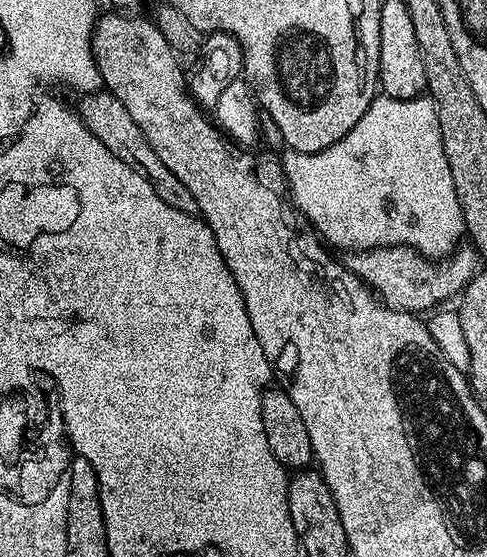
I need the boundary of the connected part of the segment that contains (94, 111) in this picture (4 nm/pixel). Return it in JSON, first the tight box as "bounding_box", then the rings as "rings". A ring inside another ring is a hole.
{"bounding_box":[78,89,196,215],"rings":[[[97,89],[85,94],[81,99],[84,100],[81,101],[80,107],[78,106],[78,114],[86,129],[90,129],[90,133],[94,133],[94,137],[98,137],[98,141],[102,141],[102,145],[106,145],[106,149],[110,149],[110,153],[118,157],[118,161],[130,165],[130,169],[134,169],[138,174],[145,175],[155,187],[158,197],[162,197],[162,201],[166,201],[170,209],[178,209],[187,215],[196,215],[196,202],[194,197],[190,197],[190,189],[186,189],[186,185],[182,185],[182,181],[178,181],[178,177],[174,177],[174,173],[166,169],[162,157],[154,153],[150,141],[146,141],[134,117],[130,117],[126,105],[122,105],[122,101],[118,101],[118,97],[114,97],[106,89]]]}

